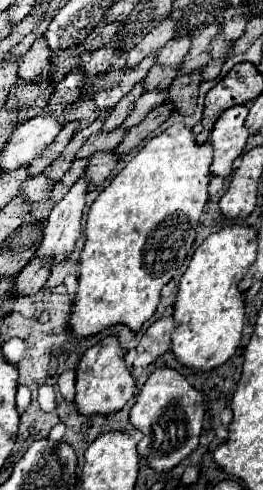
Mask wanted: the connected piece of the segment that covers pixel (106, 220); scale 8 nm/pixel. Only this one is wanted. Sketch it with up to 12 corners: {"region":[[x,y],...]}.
{"region":[[176,123],[88,211],[74,339],[138,333],[192,249],[212,145]]}

